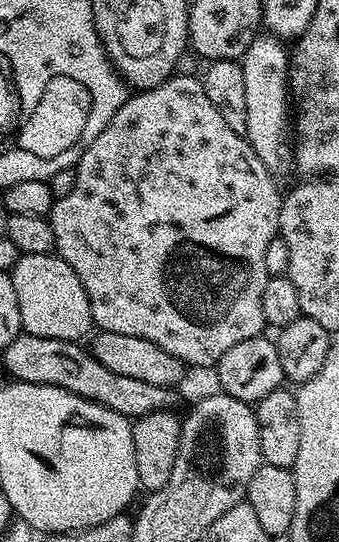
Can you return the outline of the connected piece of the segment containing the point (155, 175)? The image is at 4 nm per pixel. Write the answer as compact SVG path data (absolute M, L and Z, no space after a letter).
M175 74L169 80L165 80L155 88L143 88L127 95L124 106L116 110L116 114L100 130L98 137L94 139L84 150L76 167L76 182L68 194L57 197L54 208L48 217L52 230L54 231L54 246L57 255L62 257L72 270L76 270L76 278L84 286L90 303L91 321L101 331L112 334L132 334L136 338L144 338L148 342L156 342L160 350L168 350L183 365L194 368L206 368L217 365L220 358L232 346L244 342L244 338L261 336L264 332L264 321L262 318L262 307L260 298L264 294L264 286L267 282L264 270L264 250L268 250L268 242L279 235L280 229L280 206L282 196L276 185L275 177L256 158L256 150L252 150L250 141L245 135L228 127L224 117L212 106L208 94L204 94L204 86L201 79L195 76L181 76Z

